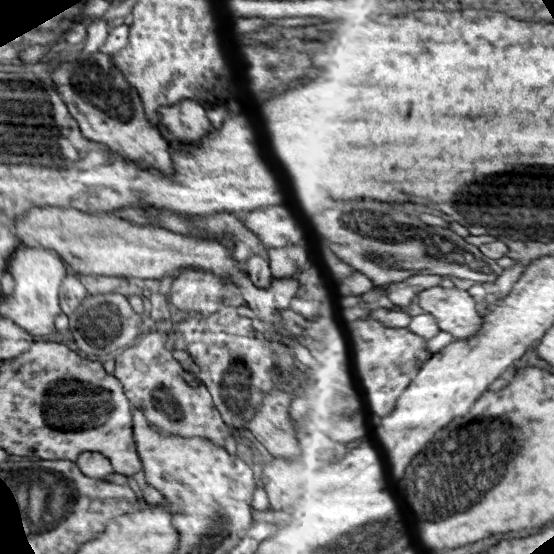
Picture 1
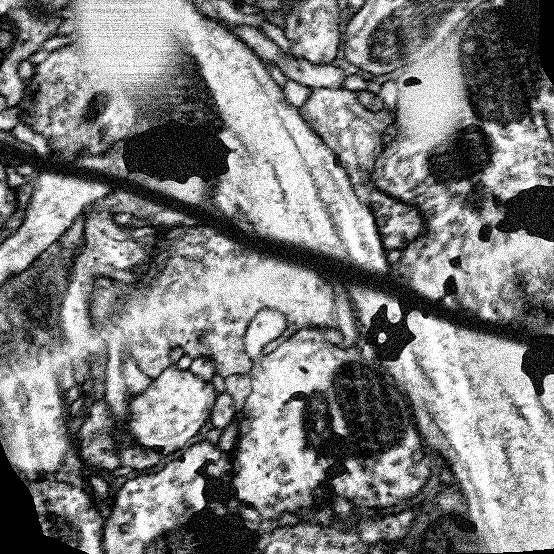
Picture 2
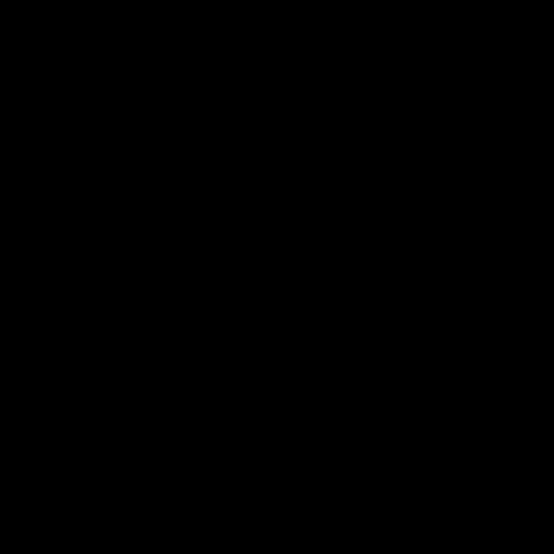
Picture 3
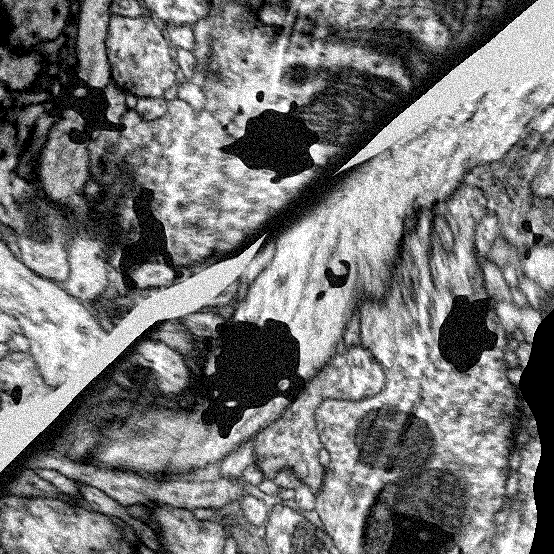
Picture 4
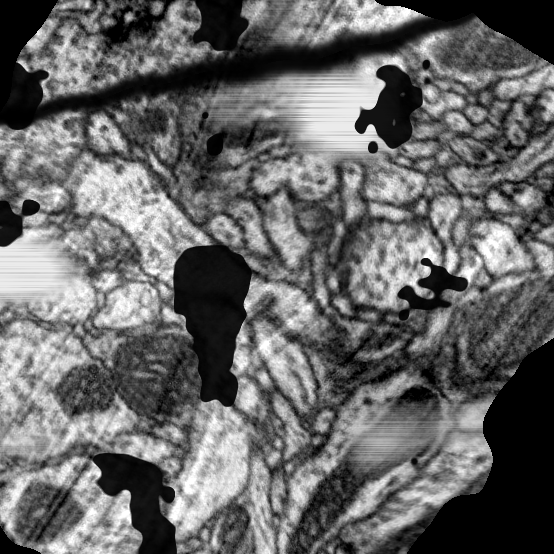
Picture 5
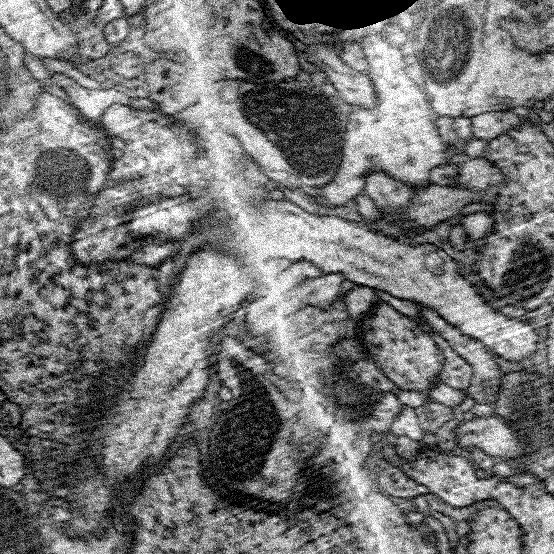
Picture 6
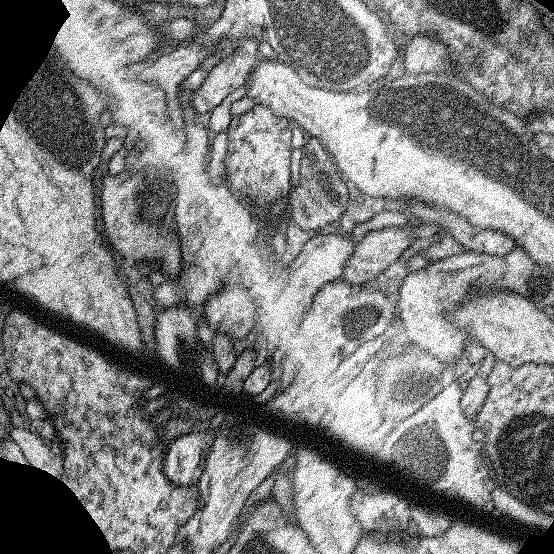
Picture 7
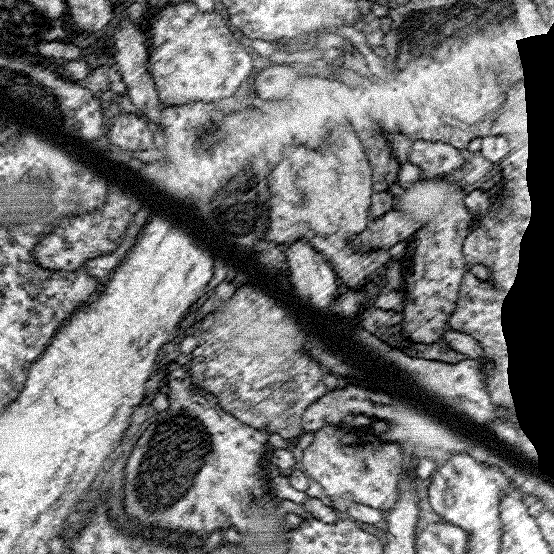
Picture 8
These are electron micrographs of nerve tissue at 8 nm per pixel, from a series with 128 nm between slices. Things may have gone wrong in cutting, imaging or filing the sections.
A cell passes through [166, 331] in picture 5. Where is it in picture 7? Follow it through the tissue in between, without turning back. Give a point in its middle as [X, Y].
[409, 382]

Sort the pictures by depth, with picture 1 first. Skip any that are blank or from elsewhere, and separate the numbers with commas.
1, 7, 5, 6, 8, 4, 2

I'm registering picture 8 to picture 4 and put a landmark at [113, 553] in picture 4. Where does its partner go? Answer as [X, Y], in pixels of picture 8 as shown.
[247, 9]

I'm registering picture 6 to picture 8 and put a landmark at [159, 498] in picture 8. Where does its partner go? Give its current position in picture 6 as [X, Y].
[230, 485]

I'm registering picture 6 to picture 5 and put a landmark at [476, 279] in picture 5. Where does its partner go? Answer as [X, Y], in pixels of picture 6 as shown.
[466, 408]

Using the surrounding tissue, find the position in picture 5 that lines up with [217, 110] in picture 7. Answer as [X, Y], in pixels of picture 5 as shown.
[439, 200]

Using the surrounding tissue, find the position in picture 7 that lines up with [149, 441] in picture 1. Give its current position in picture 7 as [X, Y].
[428, 380]

